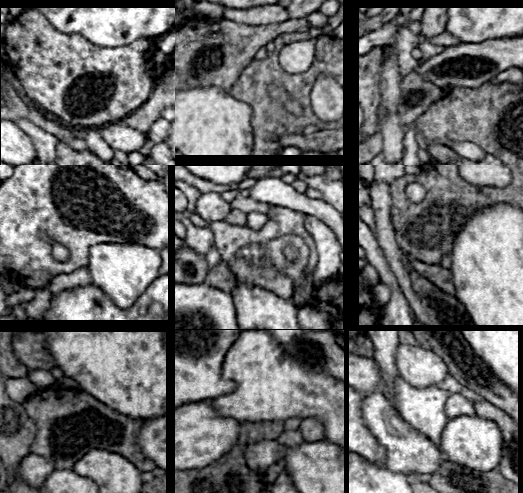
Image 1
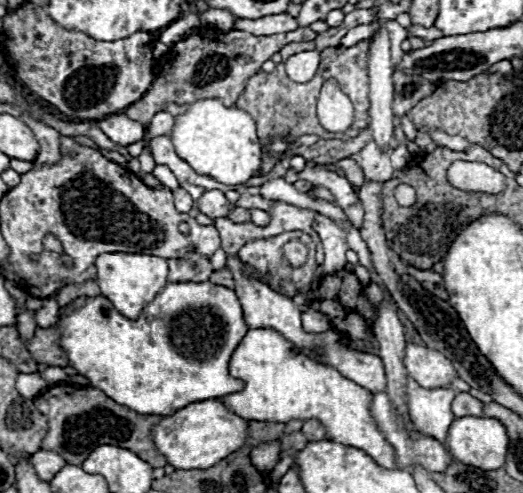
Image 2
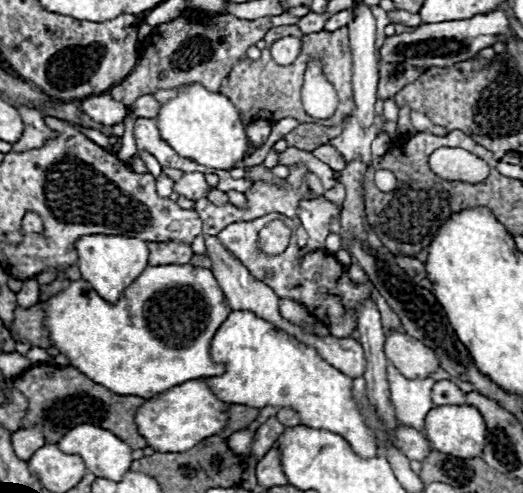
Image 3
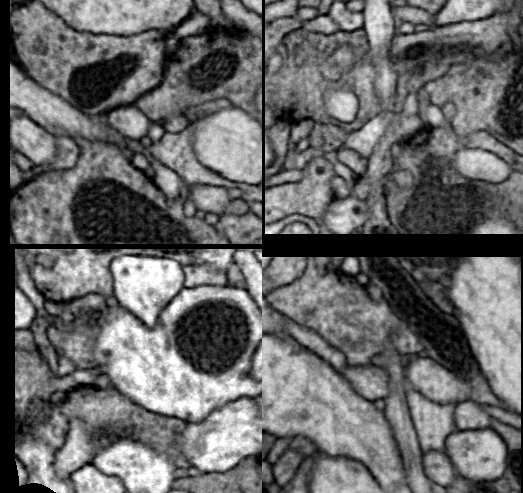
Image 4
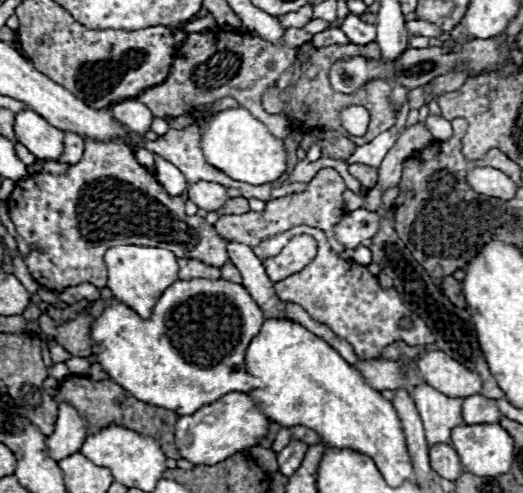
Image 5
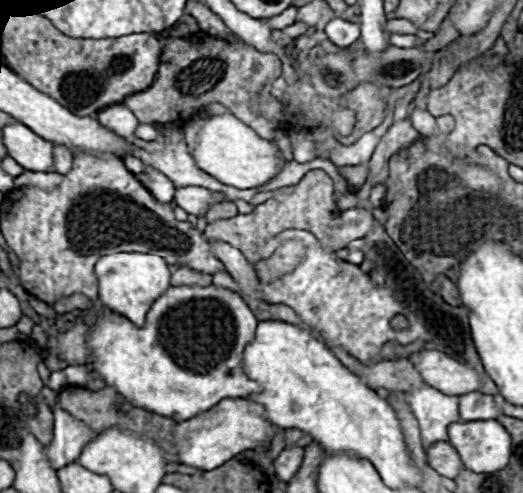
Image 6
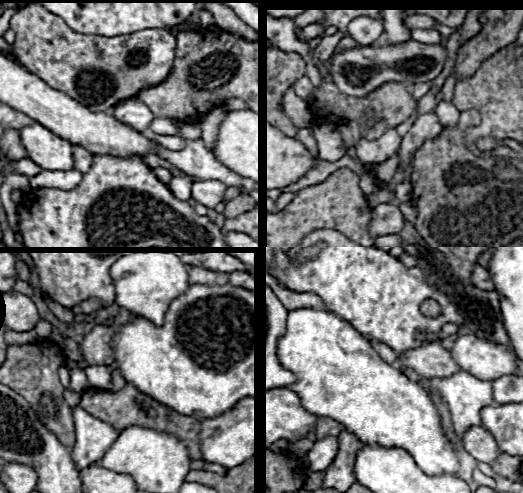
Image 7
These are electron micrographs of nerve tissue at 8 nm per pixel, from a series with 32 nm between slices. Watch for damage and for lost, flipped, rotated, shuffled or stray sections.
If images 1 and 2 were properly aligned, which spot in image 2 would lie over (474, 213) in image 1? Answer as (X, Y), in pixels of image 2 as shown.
(464, 217)

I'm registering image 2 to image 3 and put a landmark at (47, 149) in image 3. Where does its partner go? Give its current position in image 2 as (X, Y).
(65, 169)

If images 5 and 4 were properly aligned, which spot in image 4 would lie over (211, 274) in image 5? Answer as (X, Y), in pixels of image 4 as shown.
(217, 281)

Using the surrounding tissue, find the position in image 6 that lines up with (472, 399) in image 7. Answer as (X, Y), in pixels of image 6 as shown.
(439, 415)

